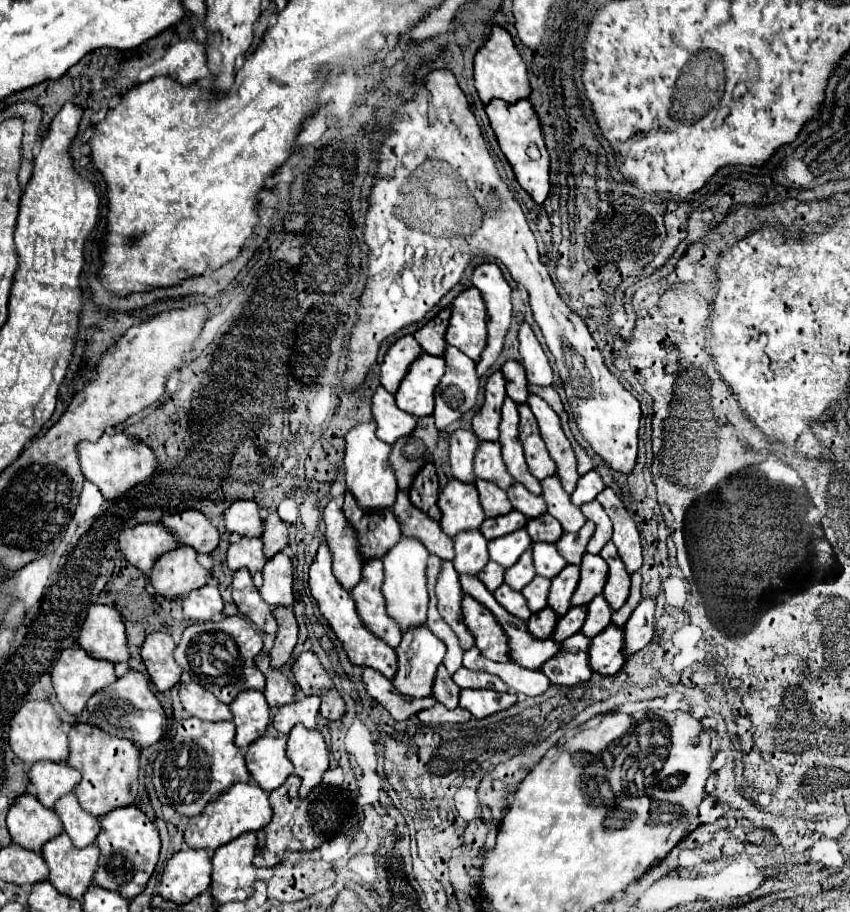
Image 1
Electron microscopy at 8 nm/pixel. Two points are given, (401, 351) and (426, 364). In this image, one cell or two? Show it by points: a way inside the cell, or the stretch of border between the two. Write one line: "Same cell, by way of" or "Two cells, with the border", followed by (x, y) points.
Two cells, with the border (394, 394), (399, 390), (401, 381), (407, 375), (409, 367), (418, 359), (418, 356), (424, 353)

